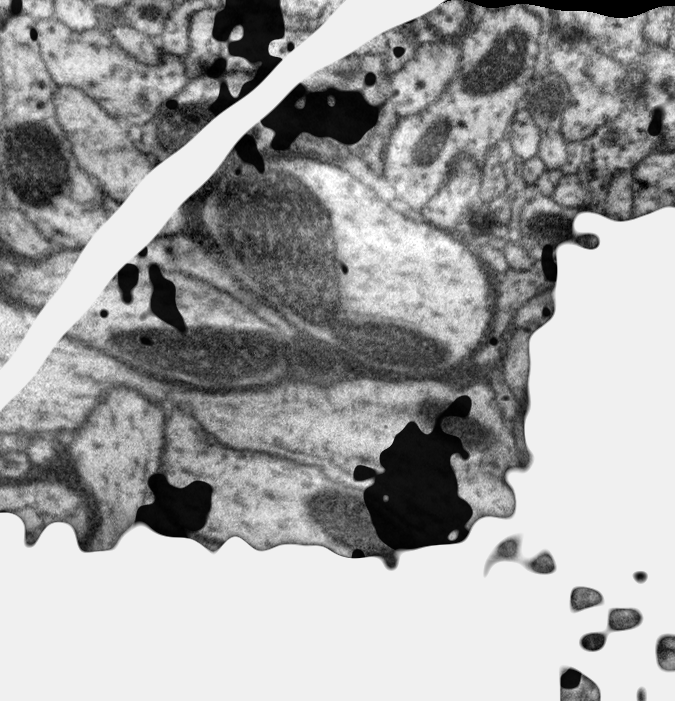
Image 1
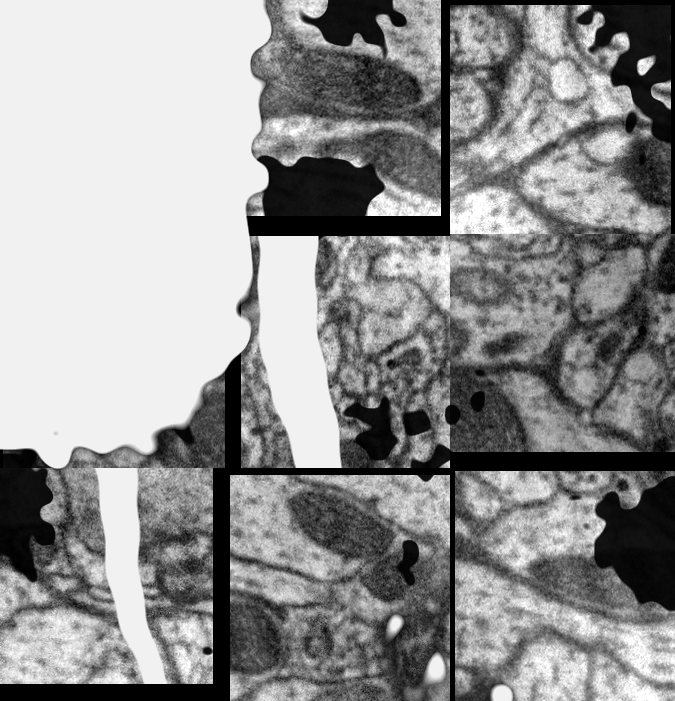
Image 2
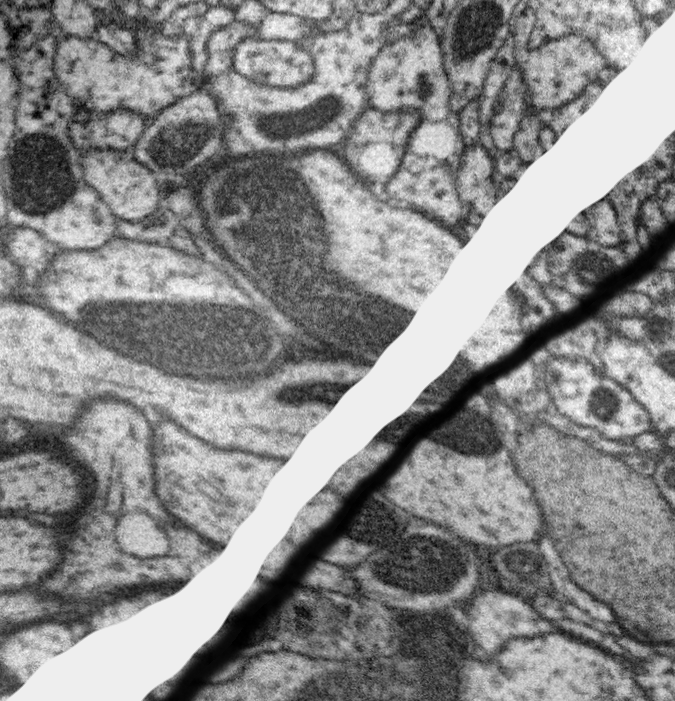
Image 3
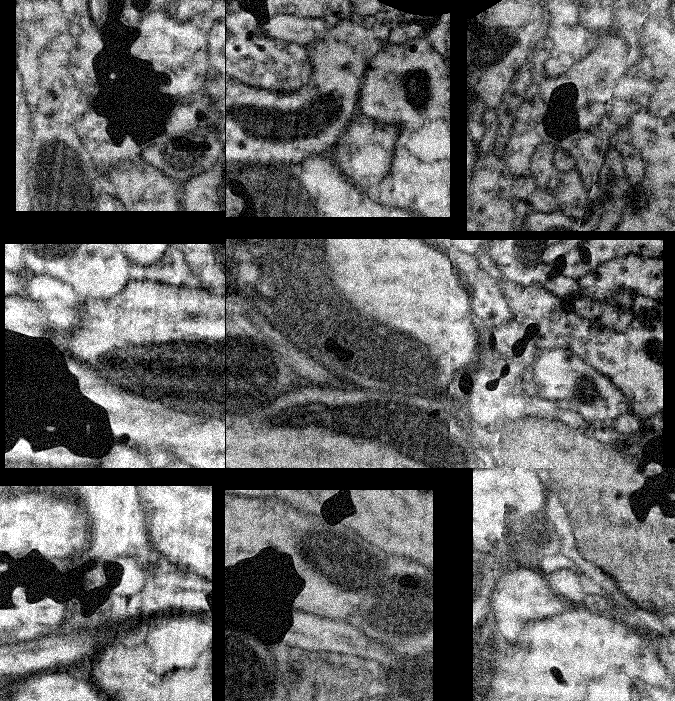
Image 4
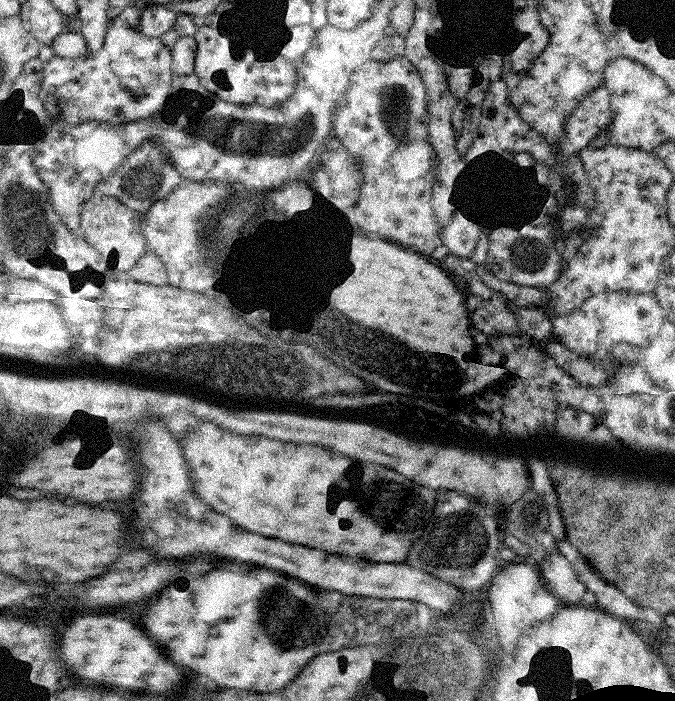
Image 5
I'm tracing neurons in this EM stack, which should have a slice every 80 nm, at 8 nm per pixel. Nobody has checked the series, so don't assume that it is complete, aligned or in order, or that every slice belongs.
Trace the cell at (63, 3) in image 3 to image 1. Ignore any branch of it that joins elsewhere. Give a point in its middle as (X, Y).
(78, 13)

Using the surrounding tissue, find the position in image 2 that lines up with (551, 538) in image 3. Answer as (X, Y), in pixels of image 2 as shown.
(62, 515)

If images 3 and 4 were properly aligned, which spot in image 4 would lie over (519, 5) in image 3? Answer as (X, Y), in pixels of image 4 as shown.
(541, 28)

